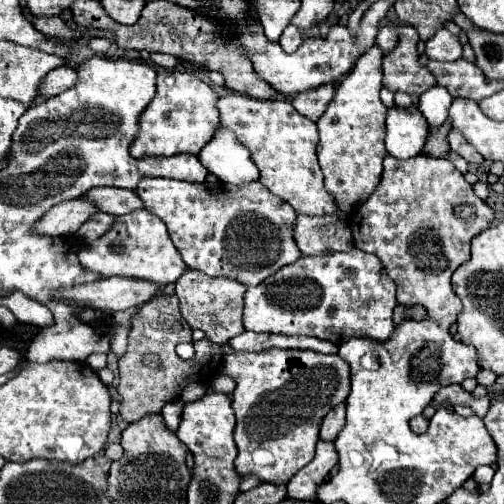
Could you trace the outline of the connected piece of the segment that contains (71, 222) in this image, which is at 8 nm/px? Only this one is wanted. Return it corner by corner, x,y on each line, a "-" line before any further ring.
86,198
66,200
50,208
36,224
34,234
40,236
72,236
90,214
96,212
96,206

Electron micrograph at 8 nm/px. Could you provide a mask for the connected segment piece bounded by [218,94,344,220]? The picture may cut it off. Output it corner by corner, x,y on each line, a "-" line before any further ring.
228,94
218,100
220,110
220,126
226,126
228,130
234,130
238,134
238,140
246,144
250,150
254,164
260,170
260,182
278,198
288,202
298,214
336,214
340,220
344,220
344,214
334,206
334,200
326,194
322,186
322,170
316,160
316,144
318,144
318,130
312,120
306,116
300,116
288,100
254,100
244,94

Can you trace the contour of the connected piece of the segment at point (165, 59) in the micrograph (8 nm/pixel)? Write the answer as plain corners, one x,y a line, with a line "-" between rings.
150,54
150,62
156,64
156,66
162,66
162,68
172,70
172,68
178,66
180,60
176,56
172,56
172,54

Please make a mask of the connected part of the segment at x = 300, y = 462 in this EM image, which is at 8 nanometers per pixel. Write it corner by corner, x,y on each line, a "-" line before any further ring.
268,350
268,352
232,352
224,356
222,374
228,374
230,378
234,378
236,382
236,390
232,392
232,408
236,412
236,446
238,446
238,458
236,458
236,472
240,476
256,476
266,484
276,484
276,486
286,486
288,480
300,470
304,468
312,458
314,458
314,448
318,442
318,430
320,430
320,422
322,418
338,404
344,402
348,398
350,392
350,368
348,364
338,356
338,354
318,354
318,352
310,352
310,350

